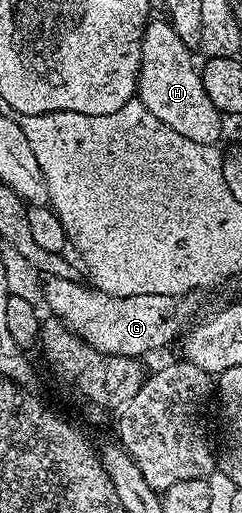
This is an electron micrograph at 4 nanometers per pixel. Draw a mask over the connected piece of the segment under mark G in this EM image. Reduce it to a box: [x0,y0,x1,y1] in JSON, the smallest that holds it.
[43,277,197,358]

